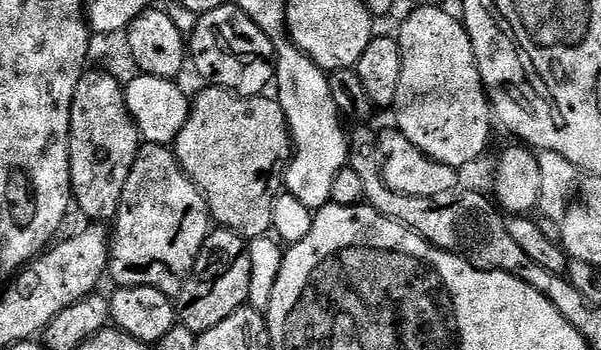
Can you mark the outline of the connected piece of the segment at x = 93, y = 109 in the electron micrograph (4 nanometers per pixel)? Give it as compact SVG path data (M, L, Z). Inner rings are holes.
M86 69L75 88L75 98L71 104L71 136L69 137L67 173L71 176L73 185L72 201L76 209L78 206L90 218L88 219L90 223L105 224L116 219L123 184L127 184L127 176L135 164L135 156L142 142L141 133L134 126L129 109L125 107L125 86L122 79L102 69Z

